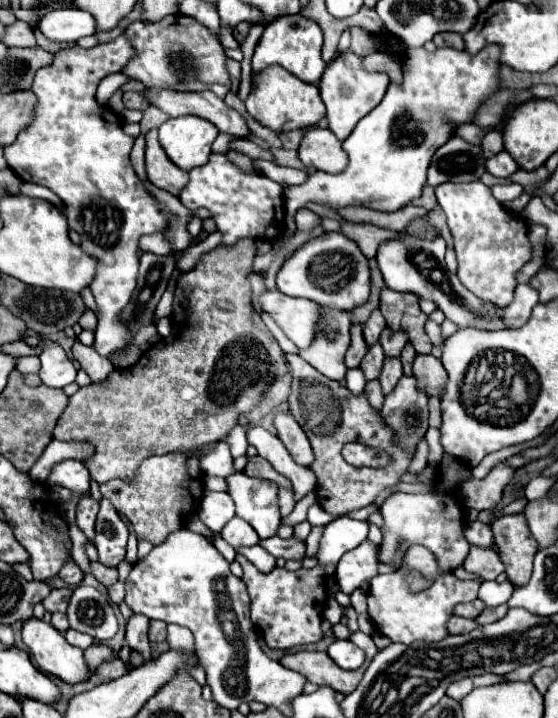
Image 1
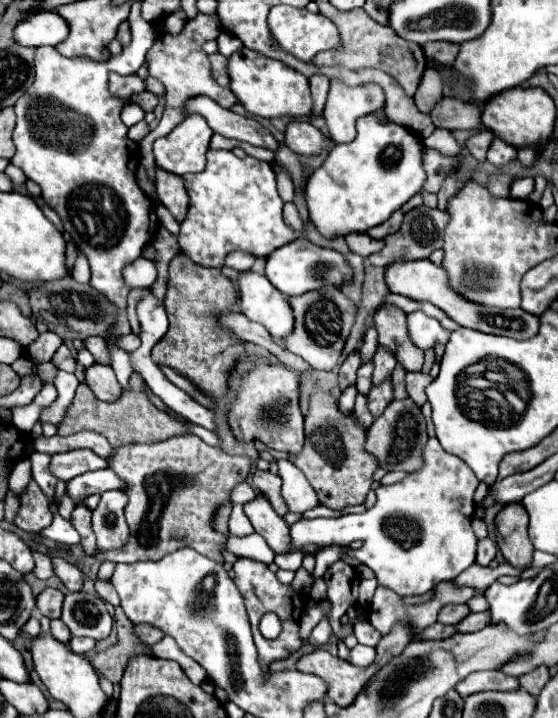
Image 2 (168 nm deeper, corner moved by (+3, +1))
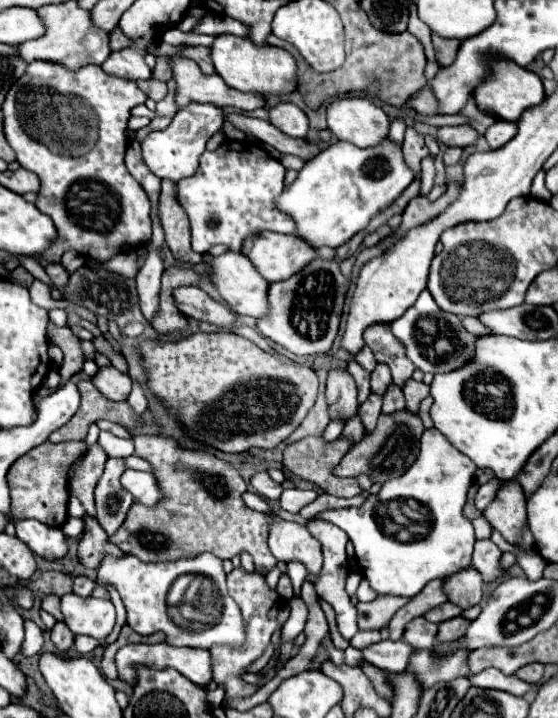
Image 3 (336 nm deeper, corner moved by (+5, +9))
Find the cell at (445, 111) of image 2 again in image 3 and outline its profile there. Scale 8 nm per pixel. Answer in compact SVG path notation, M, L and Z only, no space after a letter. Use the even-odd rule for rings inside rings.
M422 90L416 100L412 102L412 108L418 112L418 114L424 114L424 116L436 116L438 114L438 100L432 92L426 92Z

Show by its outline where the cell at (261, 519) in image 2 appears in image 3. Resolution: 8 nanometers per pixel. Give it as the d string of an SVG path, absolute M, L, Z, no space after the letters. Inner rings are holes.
M266 514L270 518L268 546L276 560L300 560L310 574L318 576L322 570L322 548L318 540L298 522L286 522L278 514Z

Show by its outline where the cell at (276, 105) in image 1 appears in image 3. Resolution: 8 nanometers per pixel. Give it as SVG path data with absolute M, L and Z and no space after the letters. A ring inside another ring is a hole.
M220 34L216 36L216 42L212 44L212 62L216 72L224 78L224 82L240 92L250 92L262 98L268 96L284 96L296 90L298 78L296 78L296 60L290 52L276 48L276 46L264 46L258 48L250 40L232 36L232 34Z

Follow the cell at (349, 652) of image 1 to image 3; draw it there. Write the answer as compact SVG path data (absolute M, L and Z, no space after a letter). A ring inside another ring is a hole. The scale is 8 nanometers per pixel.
M380 640L376 644L366 646L366 650L360 650L364 660L368 660L370 664L390 670L390 672L402 672L408 664L410 654L414 652L414 648L410 644L406 644L404 640L392 642L392 640Z

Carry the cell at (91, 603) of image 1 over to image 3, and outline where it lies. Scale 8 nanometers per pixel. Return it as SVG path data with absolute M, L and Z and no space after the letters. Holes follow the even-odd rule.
M74 592L62 596L64 622L74 634L88 634L96 640L104 640L116 622L114 604L102 598L82 598Z

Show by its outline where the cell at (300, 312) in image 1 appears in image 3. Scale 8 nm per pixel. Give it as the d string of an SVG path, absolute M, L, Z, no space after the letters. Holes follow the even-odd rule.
M226 252L218 258L214 258L210 278L216 284L216 288L220 290L222 298L228 302L228 306L236 314L262 318L262 316L266 316L266 310L270 310L270 304L268 304L268 298L266 298L266 290L270 288L270 284L258 274L258 270L254 270L254 264L244 254Z

